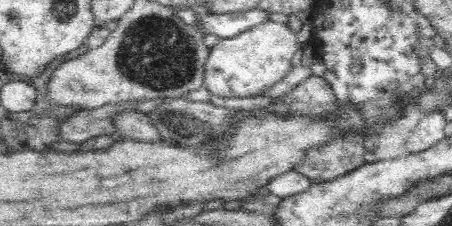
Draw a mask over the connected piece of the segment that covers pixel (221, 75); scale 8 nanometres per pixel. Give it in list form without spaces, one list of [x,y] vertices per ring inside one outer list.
[[[274,21],[264,26],[256,26],[254,30],[234,38],[221,38],[211,48],[204,86],[222,100],[265,96],[270,88],[274,88],[292,72],[296,49],[297,34],[290,30],[288,25]]]

